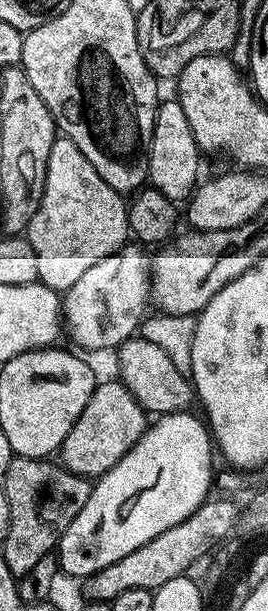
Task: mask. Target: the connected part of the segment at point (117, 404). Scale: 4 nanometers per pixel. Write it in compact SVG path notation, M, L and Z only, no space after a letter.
M111 378L95 387L92 398L88 398L88 406L84 406L84 414L76 418L72 430L68 430L68 438L64 438L60 449L60 463L72 474L87 478L103 476L140 438L148 427L148 413L132 398L121 380Z

